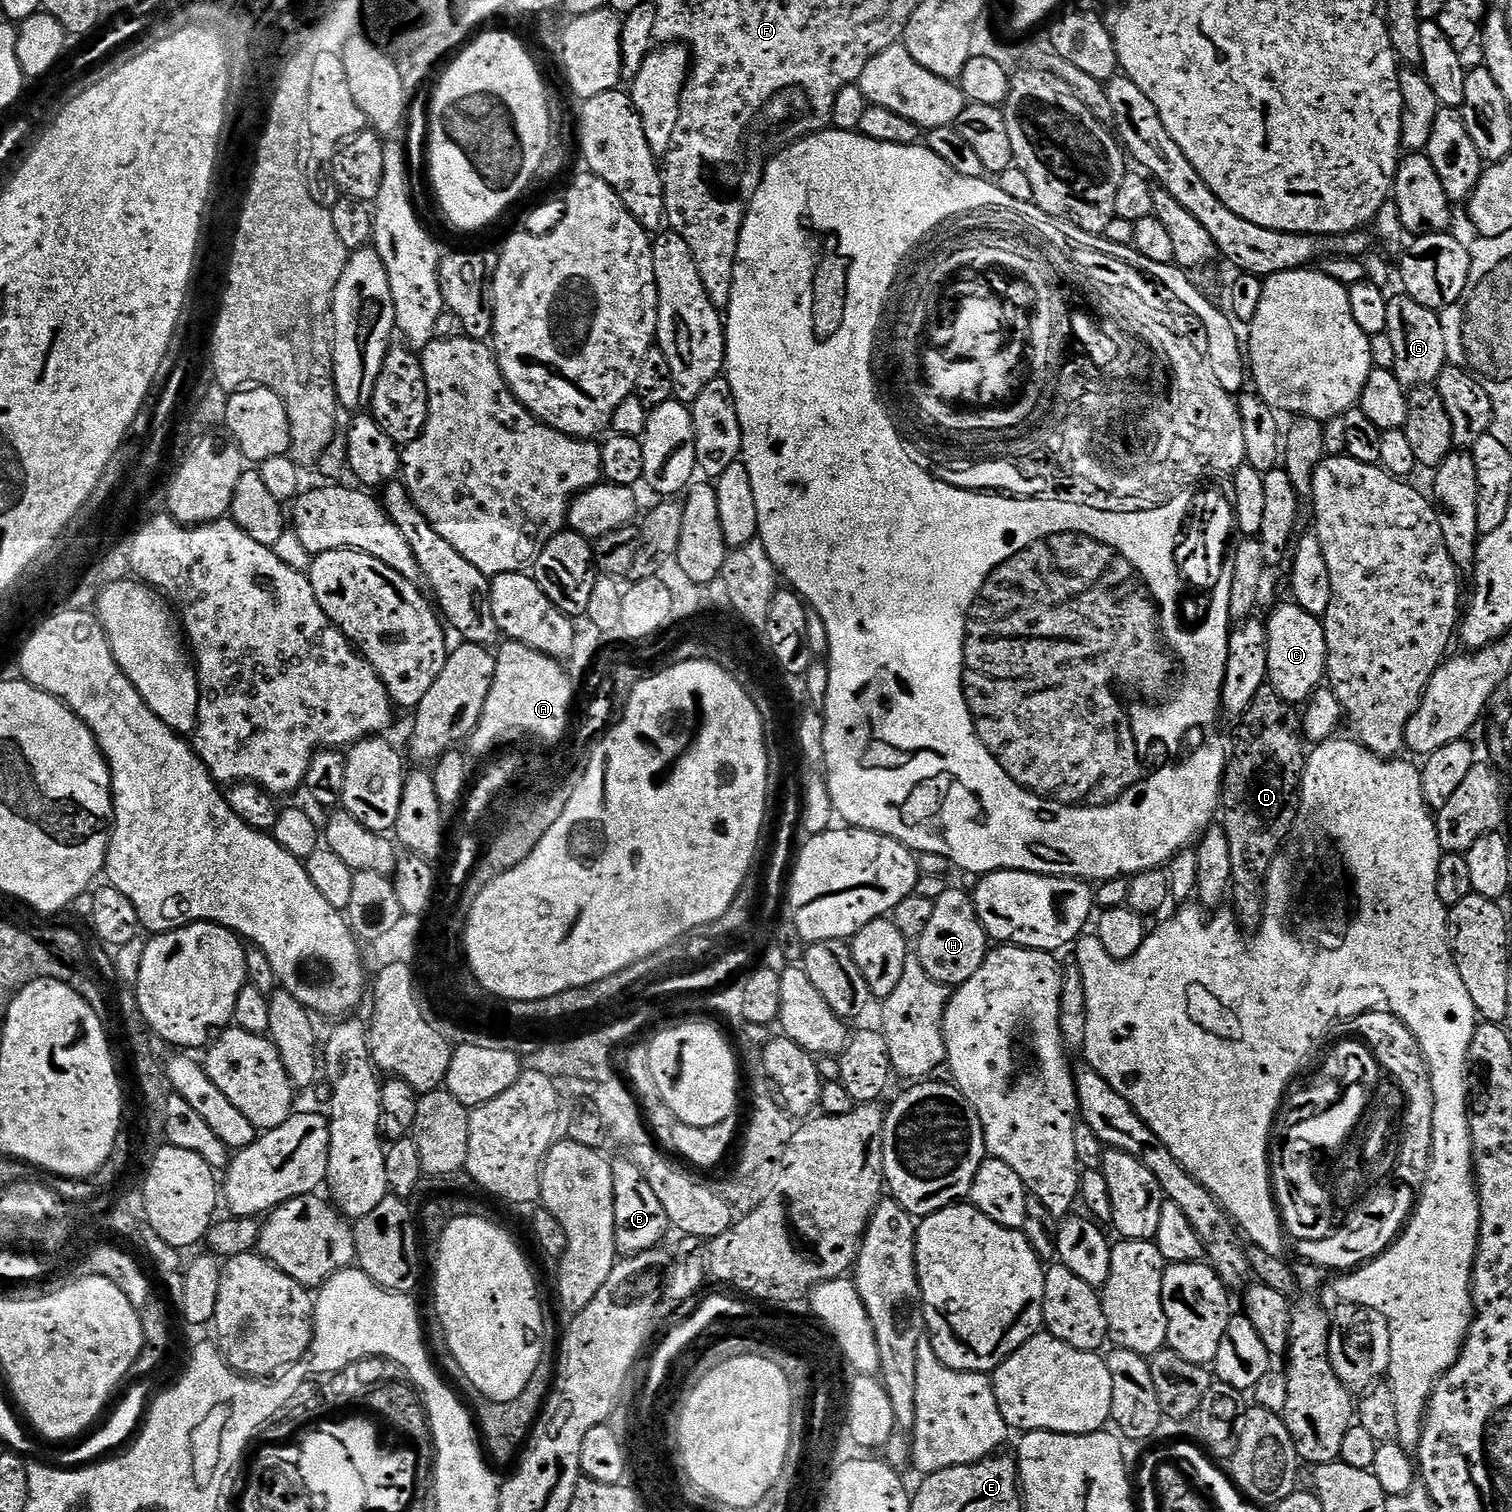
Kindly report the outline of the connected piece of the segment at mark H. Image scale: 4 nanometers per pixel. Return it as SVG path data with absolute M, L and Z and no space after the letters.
M945 887L934 906L934 915L914 944L914 955L926 966L926 974L945 986L959 986L966 983L978 966L987 958L990 951L990 937L984 931L982 922L976 913L971 895L960 888Z

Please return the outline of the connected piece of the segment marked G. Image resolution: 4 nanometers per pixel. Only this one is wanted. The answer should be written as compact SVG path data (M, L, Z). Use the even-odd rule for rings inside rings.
M1407 293L1398 294L1391 295L1387 304L1386 333L1394 347L1393 372L1406 388L1433 385L1441 370L1448 364L1448 337L1442 331L1439 313L1435 309L1422 306Z

